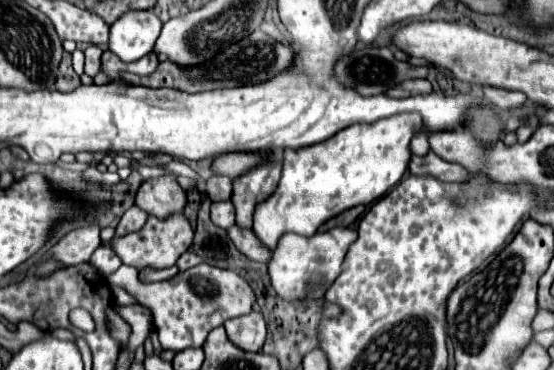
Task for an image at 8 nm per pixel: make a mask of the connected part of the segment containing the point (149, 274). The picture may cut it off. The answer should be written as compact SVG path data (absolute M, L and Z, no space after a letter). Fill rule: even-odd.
M171 266L171 268L143 268L143 270L139 270L139 278L143 280L143 282L155 282L155 280L163 280L163 278L171 278L171 276L175 276L179 270L175 268L175 266Z

